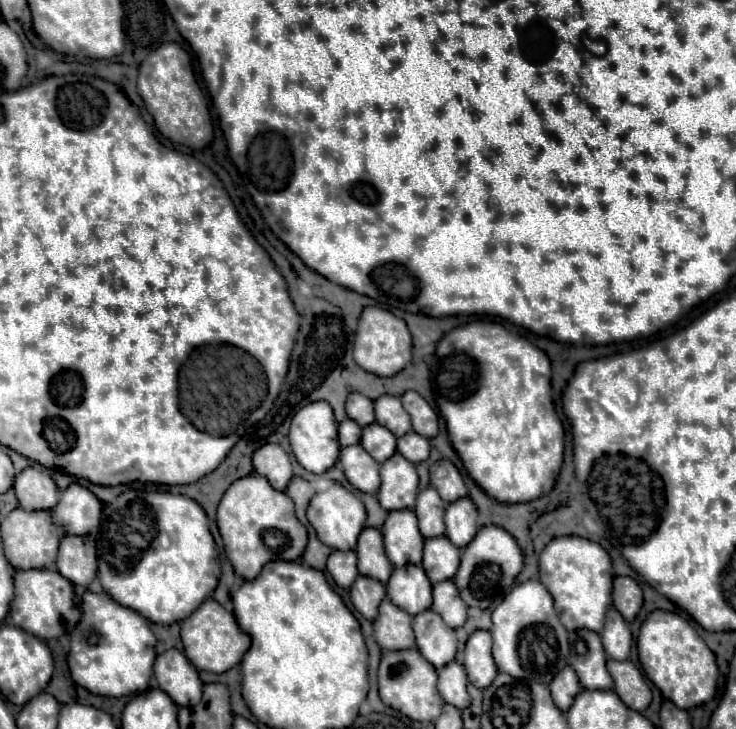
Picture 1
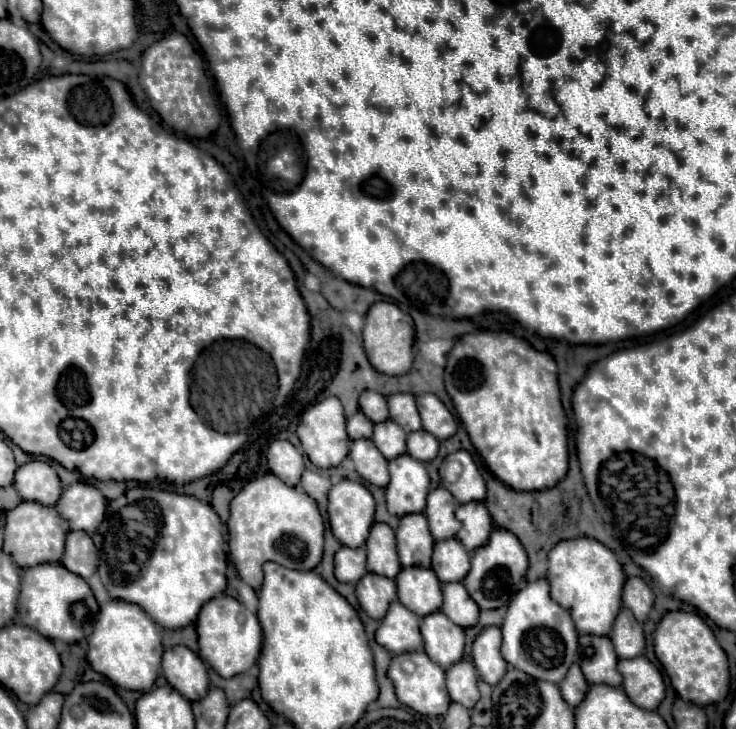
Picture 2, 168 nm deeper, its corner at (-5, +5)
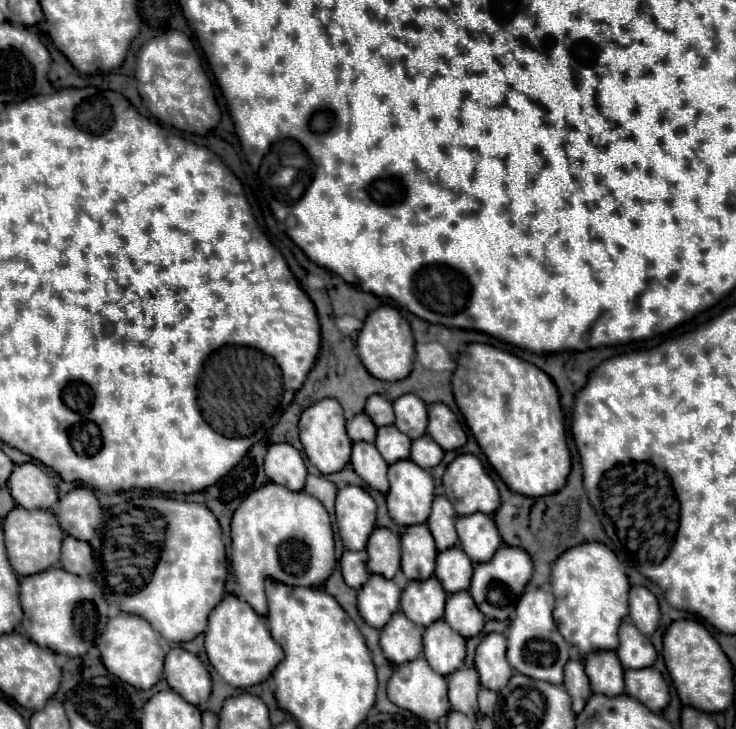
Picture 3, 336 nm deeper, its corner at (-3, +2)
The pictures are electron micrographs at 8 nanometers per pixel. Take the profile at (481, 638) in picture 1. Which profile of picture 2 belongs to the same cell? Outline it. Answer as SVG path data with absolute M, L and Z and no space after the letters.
M498 626L484 628L472 644L472 658L478 676L492 686L502 680L502 674L506 672L508 666L500 654L500 644L502 644L502 634Z

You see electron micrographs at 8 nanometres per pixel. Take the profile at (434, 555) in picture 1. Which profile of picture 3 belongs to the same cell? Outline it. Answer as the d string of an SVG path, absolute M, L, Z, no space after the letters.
M460 547L446 549L436 557L434 577L442 583L446 593L458 593L468 589L472 581L472 569L472 561Z

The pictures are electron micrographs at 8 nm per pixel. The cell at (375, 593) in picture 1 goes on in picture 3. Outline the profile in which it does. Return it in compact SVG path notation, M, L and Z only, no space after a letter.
M370 575L368 583L358 591L358 609L364 621L374 629L382 629L400 609L402 589L380 575Z

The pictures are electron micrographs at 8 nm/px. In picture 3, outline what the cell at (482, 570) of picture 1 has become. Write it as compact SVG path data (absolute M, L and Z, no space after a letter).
M504 545L496 551L496 557L492 557L492 561L476 565L472 585L470 585L470 593L472 593L478 609L488 619L504 621L504 619L510 619L514 615L516 603L518 603L516 599L522 597L524 587L528 585L530 577L532 577L532 561L528 557L528 553L524 549Z

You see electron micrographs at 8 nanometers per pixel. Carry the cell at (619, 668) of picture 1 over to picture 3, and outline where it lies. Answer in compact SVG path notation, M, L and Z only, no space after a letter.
M654 667L648 669L626 669L626 695L636 697L642 705L652 709L652 713L660 713L670 703L668 683Z

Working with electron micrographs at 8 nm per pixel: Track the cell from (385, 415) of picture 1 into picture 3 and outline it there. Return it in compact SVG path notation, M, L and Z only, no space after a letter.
M406 393L394 401L394 413L396 413L396 427L406 433L410 439L422 437L426 433L428 425L428 407L426 403L416 397L414 393Z

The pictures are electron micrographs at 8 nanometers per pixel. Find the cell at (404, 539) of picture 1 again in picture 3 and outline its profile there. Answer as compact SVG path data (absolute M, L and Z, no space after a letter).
M410 525L402 535L402 571L408 581L432 577L436 565L436 545L426 525Z

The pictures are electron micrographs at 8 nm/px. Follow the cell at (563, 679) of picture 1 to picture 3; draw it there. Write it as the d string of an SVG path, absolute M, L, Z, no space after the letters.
M570 659L568 665L564 667L564 687L572 697L574 713L580 713L580 709L584 709L588 697L592 695L590 681L584 671L584 663L580 659Z

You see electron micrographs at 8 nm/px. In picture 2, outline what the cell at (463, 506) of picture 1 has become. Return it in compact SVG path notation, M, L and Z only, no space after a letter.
M484 502L460 504L456 518L462 524L456 538L466 546L466 550L474 552L474 546L482 546L482 542L486 542L486 534L492 530L492 520Z

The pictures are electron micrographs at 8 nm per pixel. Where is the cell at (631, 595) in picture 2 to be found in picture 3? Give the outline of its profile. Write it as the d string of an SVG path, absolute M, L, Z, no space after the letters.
M632 587L628 617L644 635L652 635L658 629L660 619L658 599L646 587Z

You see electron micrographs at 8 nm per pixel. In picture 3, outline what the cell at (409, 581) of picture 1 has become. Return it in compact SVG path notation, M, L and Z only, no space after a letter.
M430 577L428 581L408 583L408 587L402 593L400 607L410 621L428 627L432 621L444 617L444 601L446 593L440 581L436 581L436 577Z

